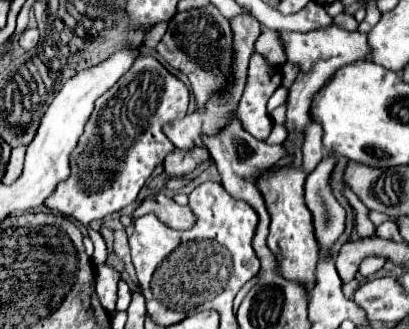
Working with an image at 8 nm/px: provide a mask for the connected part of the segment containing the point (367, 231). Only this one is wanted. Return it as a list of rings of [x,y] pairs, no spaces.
[[[345,185],[343,187],[343,195],[349,199],[349,203],[355,207],[355,211],[357,211],[357,233],[361,235],[361,237],[371,237],[371,235],[375,235],[375,225],[369,221],[369,217],[367,217],[367,213],[369,213],[369,209],[355,197],[355,193]]]

